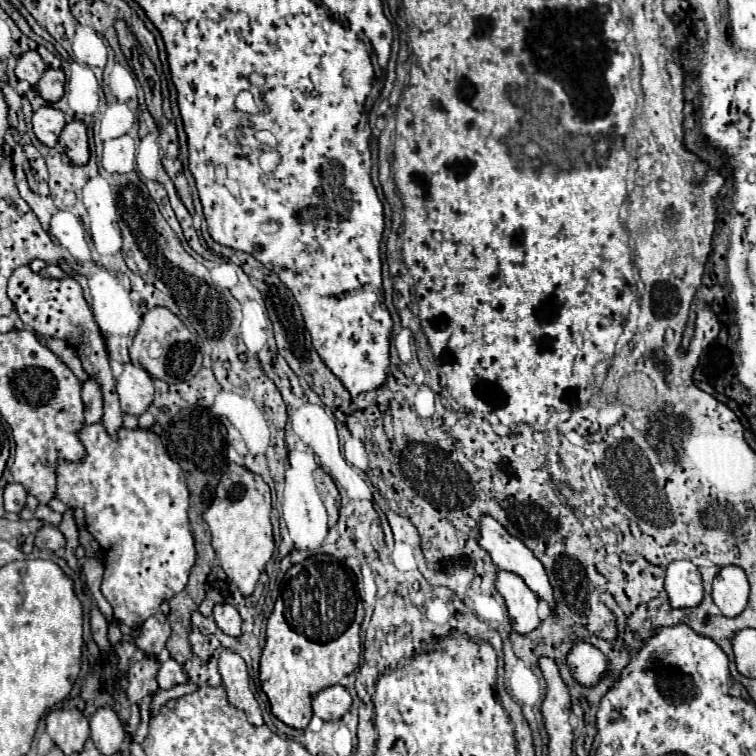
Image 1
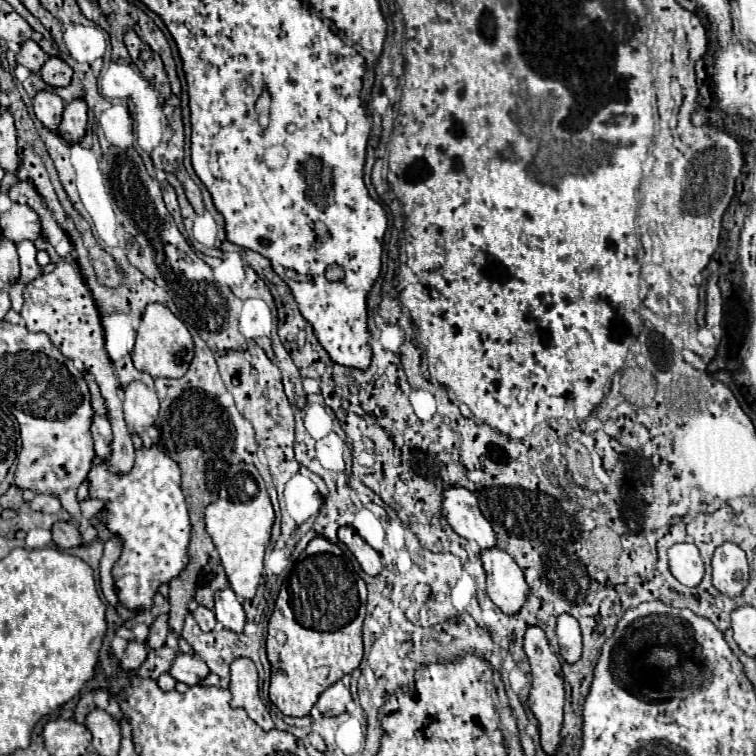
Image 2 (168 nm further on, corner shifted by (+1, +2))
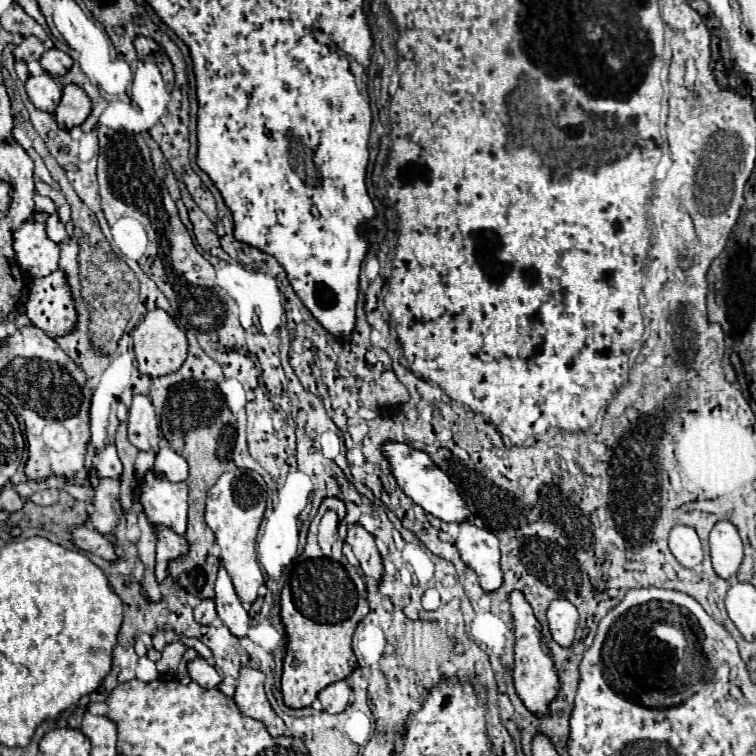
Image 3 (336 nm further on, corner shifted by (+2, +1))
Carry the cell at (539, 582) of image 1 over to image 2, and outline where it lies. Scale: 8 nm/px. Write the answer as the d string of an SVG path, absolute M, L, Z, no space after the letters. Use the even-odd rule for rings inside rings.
M447 487L443 491L443 517L453 531L469 541L475 541L481 549L497 545L491 523L481 515L477 499L465 487Z

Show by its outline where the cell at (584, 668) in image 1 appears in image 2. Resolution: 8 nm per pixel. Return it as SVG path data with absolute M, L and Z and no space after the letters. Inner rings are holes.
M561 613L557 617L557 641L561 647L561 655L567 663L575 663L581 657L581 629L579 629L579 621L569 615L569 613Z

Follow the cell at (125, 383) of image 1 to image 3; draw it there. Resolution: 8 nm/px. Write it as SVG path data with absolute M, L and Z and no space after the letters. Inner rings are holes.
M134 396L128 410L128 438L138 450L158 452L158 420L148 396Z

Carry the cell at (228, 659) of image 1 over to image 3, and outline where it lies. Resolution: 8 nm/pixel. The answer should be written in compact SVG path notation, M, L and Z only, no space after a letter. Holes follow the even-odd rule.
M242 668L234 692L234 702L242 710L242 714L260 720L270 736L286 734L286 726L282 718L270 708L270 702L264 692L264 674L254 668Z

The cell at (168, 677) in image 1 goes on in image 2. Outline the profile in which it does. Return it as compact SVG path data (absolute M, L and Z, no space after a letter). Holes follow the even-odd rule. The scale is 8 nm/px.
M179 653L177 659L173 661L169 673L177 681L183 681L187 685L199 685L209 675L209 669L207 669L205 661L199 661L199 657Z

